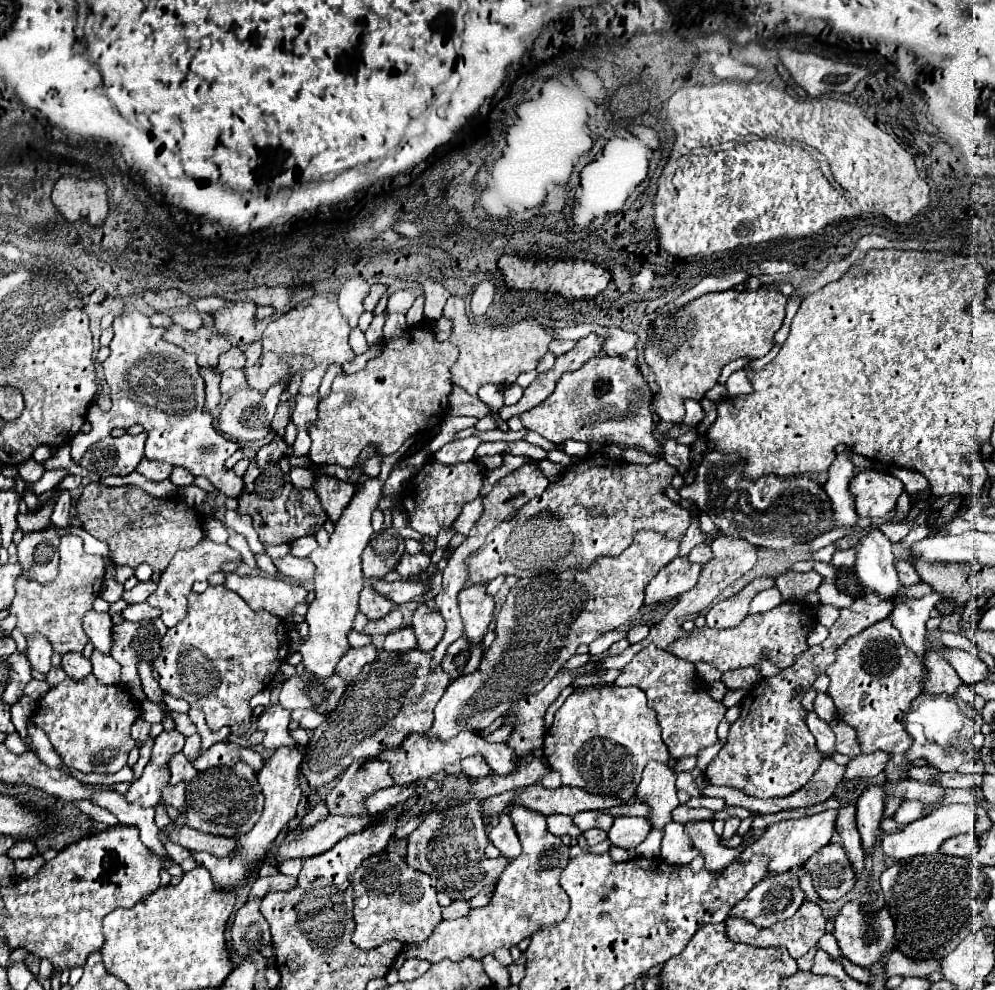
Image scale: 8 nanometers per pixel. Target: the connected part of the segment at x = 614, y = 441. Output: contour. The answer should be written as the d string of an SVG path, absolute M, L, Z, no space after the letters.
M596 355L590 361L586 361L580 369L574 373L564 373L556 381L554 393L536 405L534 409L528 409L520 415L522 425L528 431L540 433L544 439L560 445L568 439L582 441L582 443L604 443L604 445L618 445L618 447L638 447L644 449L650 455L660 455L660 445L652 437L654 421L652 421L652 391L648 383L644 381L642 373L638 371L636 363L632 363L626 357L610 357L610 355Z

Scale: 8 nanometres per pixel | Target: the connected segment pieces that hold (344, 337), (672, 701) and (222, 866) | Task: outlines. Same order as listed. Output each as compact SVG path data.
M316 293L316 295L310 295L306 297L304 301L300 301L296 307L292 307L290 311L286 311L284 315L280 317L274 317L264 335L262 335L262 341L264 341L264 353L266 351L274 351L274 353L296 353L296 355L312 355L314 359L314 369L312 371L306 371L302 375L302 385L300 385L300 393L306 393L306 395L314 395L320 387L320 381L326 373L326 369L332 365L332 363L338 363L342 365L344 361L350 361L354 359L354 353L348 345L348 333L350 333L350 325L348 321L344 319L344 315L340 313L338 309L338 303L336 303L336 293Z
M656 645L644 647L616 677L616 685L636 685L648 695L648 705L658 713L658 723L662 727L662 739L674 759L698 755L700 749L712 745L716 737L716 727L726 713L726 707L714 701L706 687L696 679L694 663L678 659L670 651Z
M296 745L296 747L278 747L274 751L274 755L264 763L262 771L258 773L258 783L262 785L262 793L266 797L264 803L264 811L260 821L242 837L238 837L238 851L234 853L234 857L226 857L226 859L218 859L214 855L206 852L194 852L192 857L196 859L196 863L200 863L202 867L206 867L214 879L214 883L222 889L228 891L242 891L246 887L246 877L248 871L252 867L260 867L260 861L266 857L270 845L274 843L274 839L278 837L278 833L288 825L290 819L296 817L296 807L302 799L302 789L300 789L300 781L298 781L298 769L300 769L300 761L306 755L306 745Z

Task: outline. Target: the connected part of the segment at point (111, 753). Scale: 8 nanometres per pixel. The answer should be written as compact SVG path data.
M90 673L80 681L66 677L62 683L52 687L42 699L38 699L32 723L48 735L50 743L54 745L54 751L62 757L64 765L74 767L82 773L116 773L126 765L128 753L136 745L134 739L130 737L130 727L138 717L140 705L130 699L130 695L126 693L126 689L122 689L122 685L102 685Z

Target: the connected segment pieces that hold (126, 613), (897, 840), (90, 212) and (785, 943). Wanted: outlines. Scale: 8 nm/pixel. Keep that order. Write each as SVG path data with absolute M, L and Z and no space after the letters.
M138 603L138 605L128 605L122 611L122 617L126 621L144 621L144 619L156 619L156 617L160 617L160 611L156 607L150 607L148 603Z
M946 805L946 807L940 807L936 809L932 815L928 817L922 817L910 825L906 825L902 831L898 833L892 833L892 835L886 835L882 839L882 847L884 847L884 853L894 857L894 859L908 859L908 857L914 857L914 855L928 855L928 853L938 853L940 845L950 839L950 837L956 837L960 833L968 833L974 829L974 823L976 823L976 811L972 805Z
M62 177L52 191L52 201L58 211L70 221L86 217L90 225L98 227L108 213L108 187L102 179Z
M804 901L794 917L790 917L782 923L774 923L772 927L766 927L766 929L756 927L754 923L750 923L746 919L742 921L742 917L728 917L726 919L726 935L734 943L748 943L748 945L754 945L754 947L784 947L784 949L788 949L788 953L794 959L798 959L810 947L814 947L818 943L818 939L824 935L824 925L826 925L826 919L822 915L820 905L816 905L812 901Z

